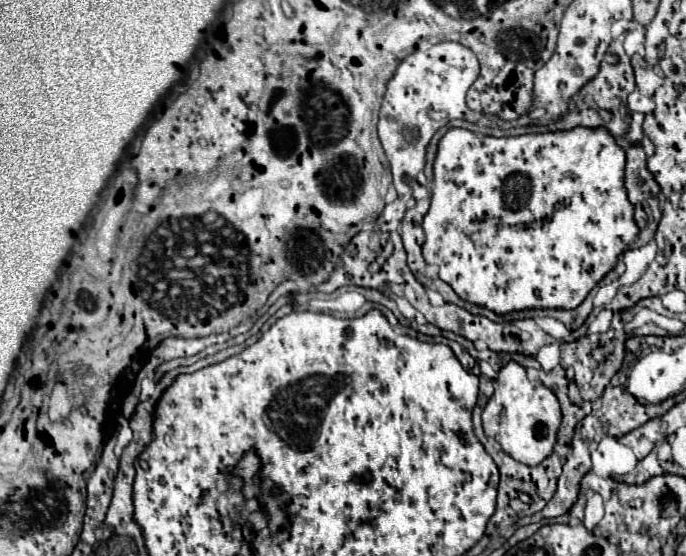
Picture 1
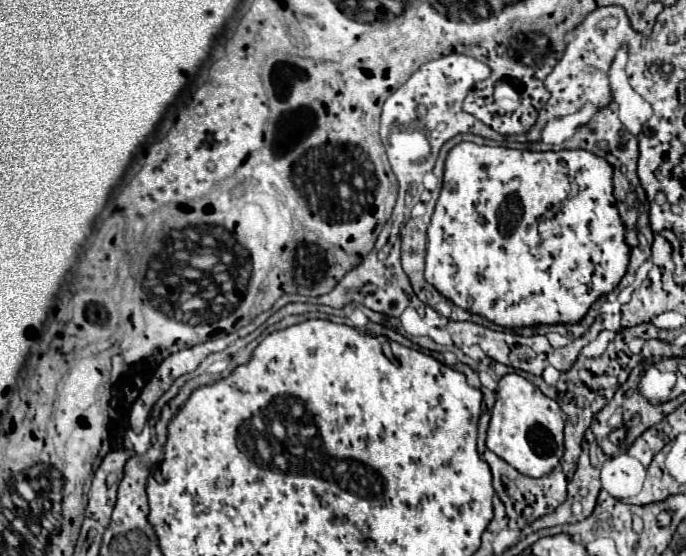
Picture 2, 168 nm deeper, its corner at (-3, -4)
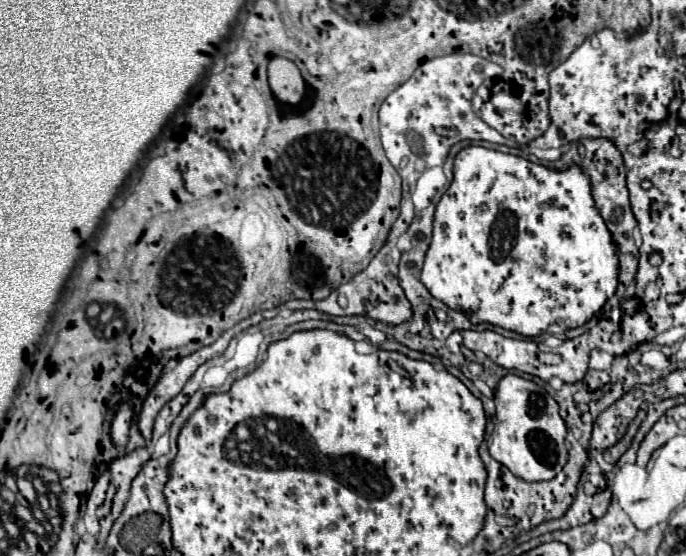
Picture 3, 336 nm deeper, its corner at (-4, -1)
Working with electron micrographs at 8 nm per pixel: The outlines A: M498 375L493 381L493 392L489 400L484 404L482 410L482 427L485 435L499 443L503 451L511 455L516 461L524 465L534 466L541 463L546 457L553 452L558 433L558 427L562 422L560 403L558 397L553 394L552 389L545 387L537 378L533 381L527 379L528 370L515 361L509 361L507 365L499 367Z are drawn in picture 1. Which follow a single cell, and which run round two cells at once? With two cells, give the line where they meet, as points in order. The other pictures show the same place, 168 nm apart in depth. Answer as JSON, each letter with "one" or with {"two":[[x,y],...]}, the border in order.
{"A":"one"}

